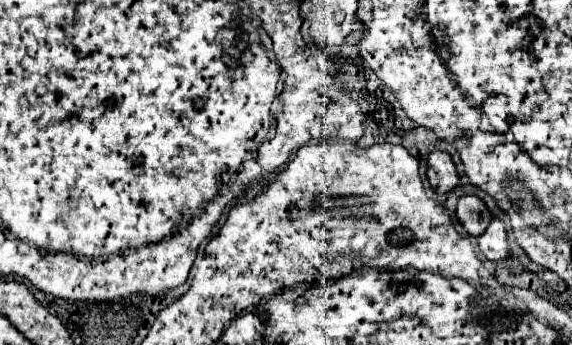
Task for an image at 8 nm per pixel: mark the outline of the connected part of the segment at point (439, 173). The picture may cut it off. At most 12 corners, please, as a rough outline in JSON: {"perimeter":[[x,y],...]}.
{"perimeter":[[446,150],[428,154],[428,178],[436,192],[458,186],[456,166]]}

